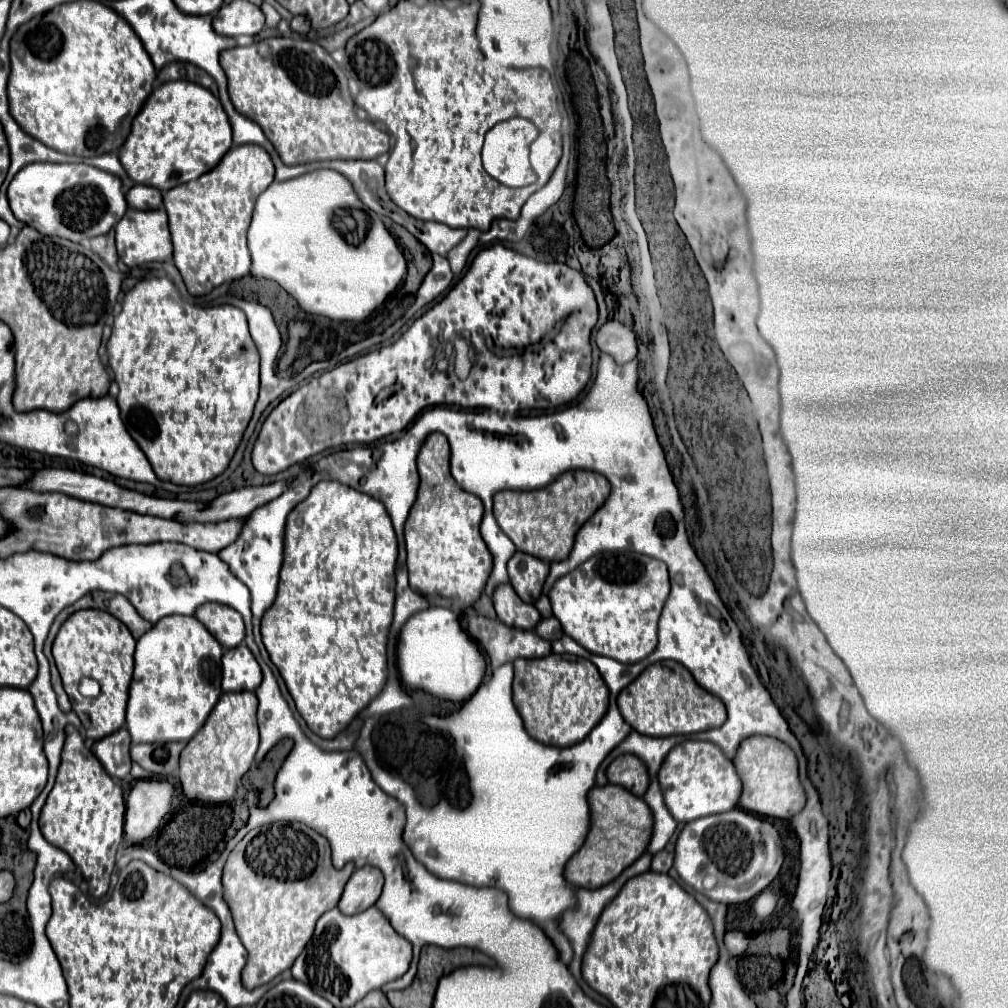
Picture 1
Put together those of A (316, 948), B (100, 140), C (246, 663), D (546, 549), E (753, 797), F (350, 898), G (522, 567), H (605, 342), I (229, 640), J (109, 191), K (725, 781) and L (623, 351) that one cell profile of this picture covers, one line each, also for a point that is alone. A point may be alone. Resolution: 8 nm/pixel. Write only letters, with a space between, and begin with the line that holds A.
A
B
C
D
E
F
G
H L
I
J
K

